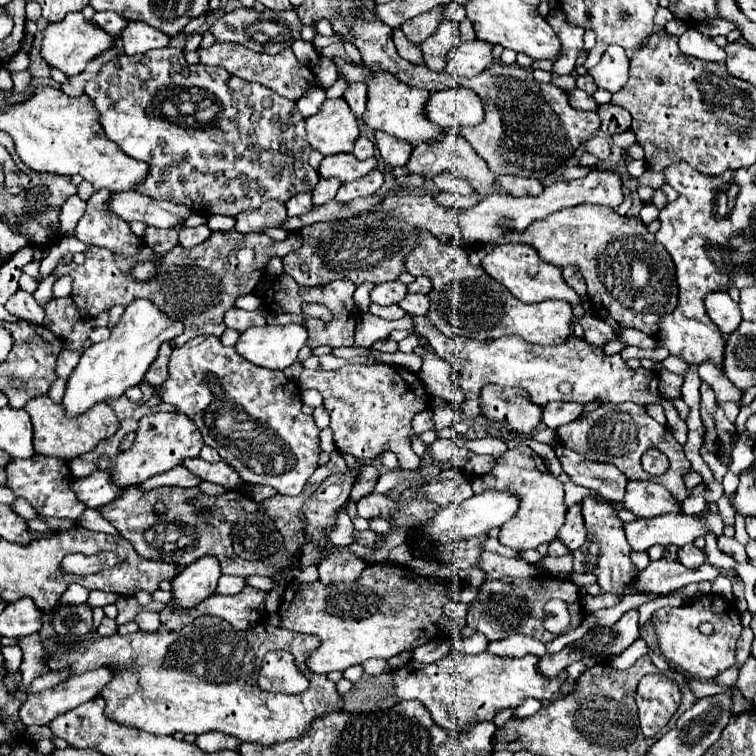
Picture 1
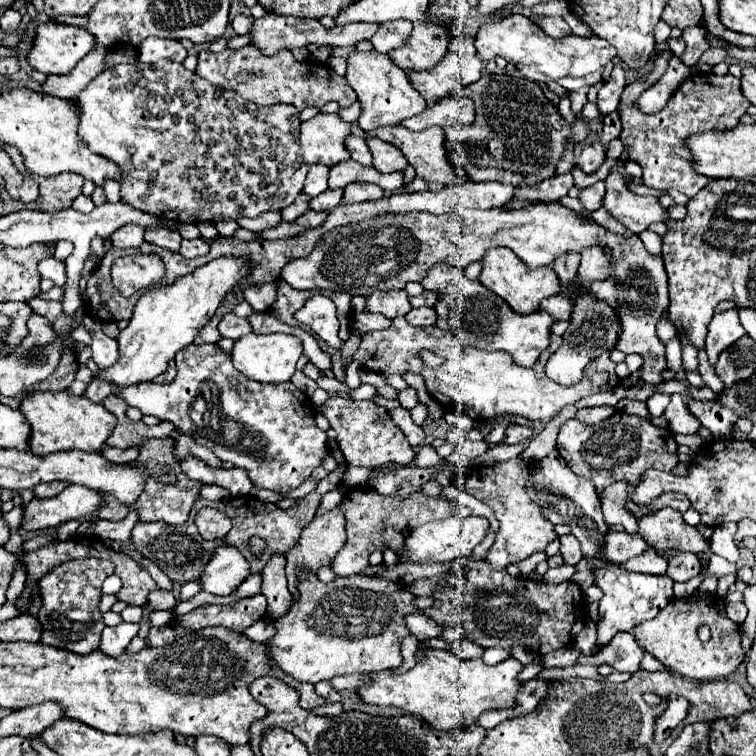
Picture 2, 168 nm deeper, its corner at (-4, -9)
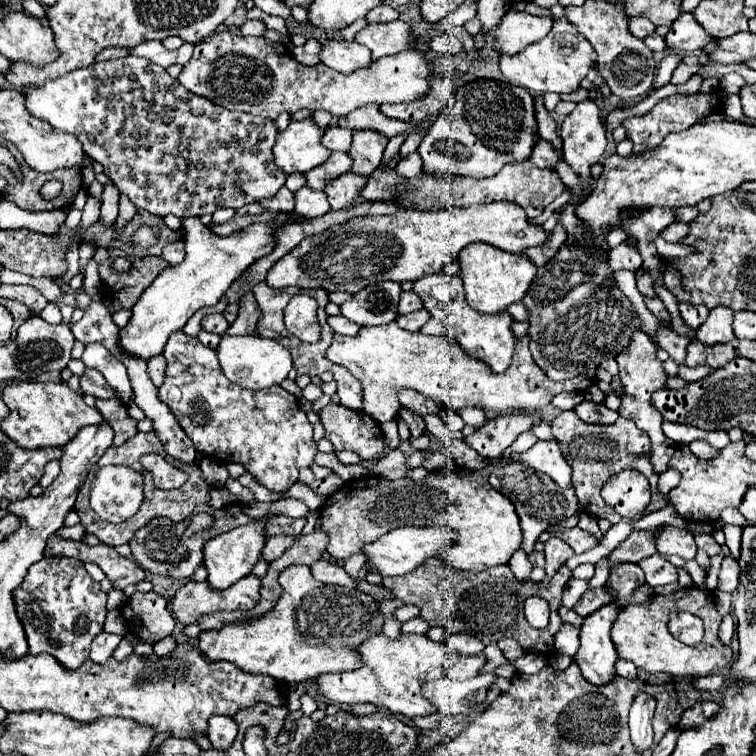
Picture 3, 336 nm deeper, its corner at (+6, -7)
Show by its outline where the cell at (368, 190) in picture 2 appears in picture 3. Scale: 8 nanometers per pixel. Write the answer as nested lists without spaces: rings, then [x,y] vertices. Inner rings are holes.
[[[346,172],[346,174],[338,176],[336,180],[332,180],[324,190],[328,194],[330,208],[342,210],[342,208],[354,204],[366,182],[368,182],[368,178],[364,178],[360,174],[352,174],[352,172]]]

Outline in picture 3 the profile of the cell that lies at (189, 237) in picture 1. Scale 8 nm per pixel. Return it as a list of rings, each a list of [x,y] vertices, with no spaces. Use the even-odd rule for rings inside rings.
[[[178,240],[178,242],[172,242],[168,244],[164,250],[162,250],[162,258],[168,262],[168,264],[180,264],[184,260],[184,240]]]

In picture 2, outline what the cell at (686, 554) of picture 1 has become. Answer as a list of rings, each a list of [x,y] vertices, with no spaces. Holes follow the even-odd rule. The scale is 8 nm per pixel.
[[[676,554],[668,560],[666,576],[670,576],[674,582],[686,582],[700,572],[700,558],[696,554]]]

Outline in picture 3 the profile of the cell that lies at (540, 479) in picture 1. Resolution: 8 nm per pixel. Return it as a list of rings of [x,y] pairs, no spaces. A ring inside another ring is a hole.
[[[448,462],[444,468],[430,472],[422,482],[414,482],[412,478],[386,480],[386,478],[376,478],[376,476],[348,480],[338,492],[328,496],[320,514],[322,514],[322,528],[330,536],[326,550],[330,552],[332,558],[340,562],[350,558],[352,554],[360,554],[368,542],[378,540],[386,532],[400,526],[450,526],[454,528],[458,532],[458,540],[454,542],[454,546],[444,548],[440,556],[452,568],[468,570],[468,572],[480,572],[492,566],[508,564],[510,556],[522,546],[522,528],[520,528],[520,518],[516,514],[516,508],[502,492],[494,490],[488,484],[488,470],[474,472],[454,462]]]

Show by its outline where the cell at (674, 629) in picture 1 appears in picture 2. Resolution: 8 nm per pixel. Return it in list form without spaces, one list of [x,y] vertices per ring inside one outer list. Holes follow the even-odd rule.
[[[688,596],[674,598],[658,616],[640,622],[632,630],[638,646],[660,660],[668,670],[694,680],[718,680],[732,674],[744,660],[744,650],[740,646],[740,630],[726,616],[726,602],[718,596]],[[706,624],[712,630],[708,642],[700,642],[696,628]]]

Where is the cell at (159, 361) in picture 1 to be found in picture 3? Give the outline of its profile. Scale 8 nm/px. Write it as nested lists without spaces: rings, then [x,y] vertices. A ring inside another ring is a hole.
[[[156,356],[148,360],[148,376],[154,382],[154,386],[160,386],[164,382],[164,372],[166,372],[166,358]]]

